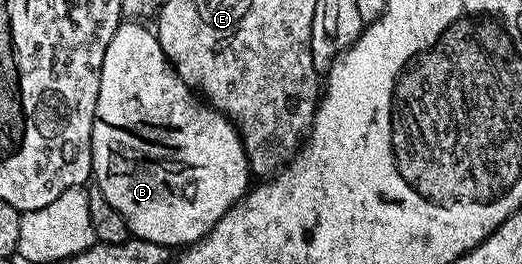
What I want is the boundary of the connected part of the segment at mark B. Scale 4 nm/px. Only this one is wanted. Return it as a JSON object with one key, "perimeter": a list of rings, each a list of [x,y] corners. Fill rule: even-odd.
{"perimeter":[[[124,21],[117,28],[113,40],[109,40],[109,48],[105,52],[105,60],[101,68],[101,88],[97,96],[97,108],[95,109],[93,132],[91,133],[93,182],[94,185],[101,188],[105,200],[109,200],[109,204],[113,204],[113,208],[117,208],[117,212],[121,212],[121,216],[125,216],[127,227],[131,229],[134,237],[153,240],[153,244],[161,244],[168,248],[186,248],[191,243],[202,240],[215,227],[217,220],[221,220],[221,216],[225,216],[225,212],[229,212],[229,208],[236,206],[247,193],[249,189],[247,153],[243,147],[243,142],[239,139],[239,131],[236,130],[232,122],[221,111],[214,110],[212,106],[207,105],[200,95],[184,84],[181,76],[177,76],[177,72],[171,66],[171,61],[165,56],[165,52],[161,48],[158,37],[152,31],[150,34],[145,27],[138,26],[135,23],[138,21],[127,21]]]}

